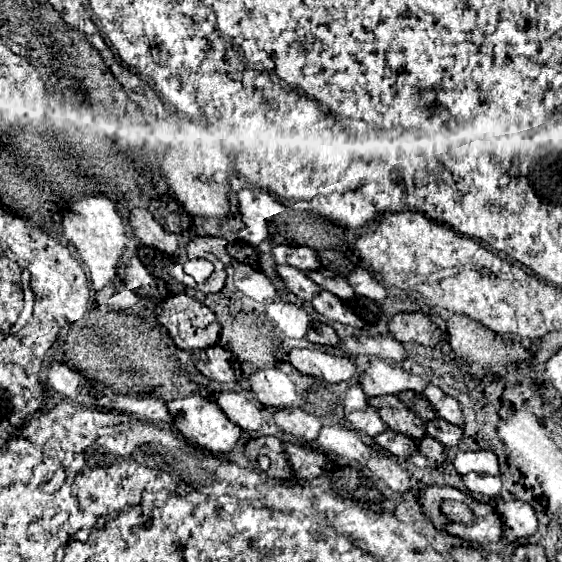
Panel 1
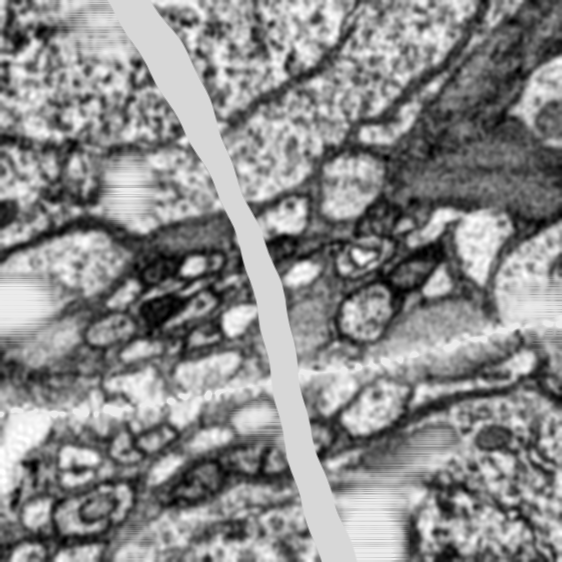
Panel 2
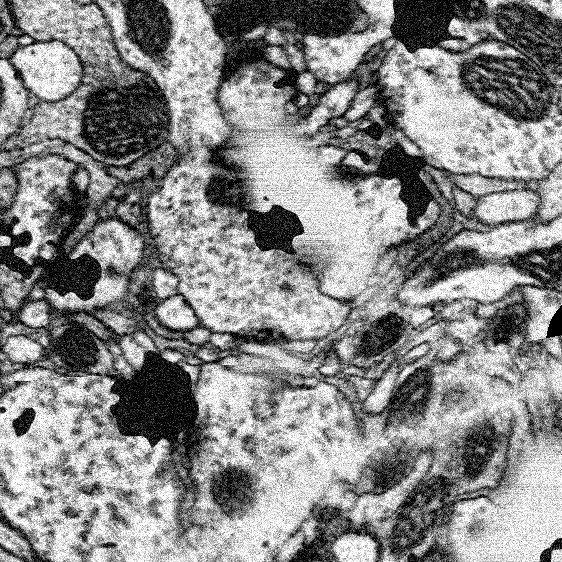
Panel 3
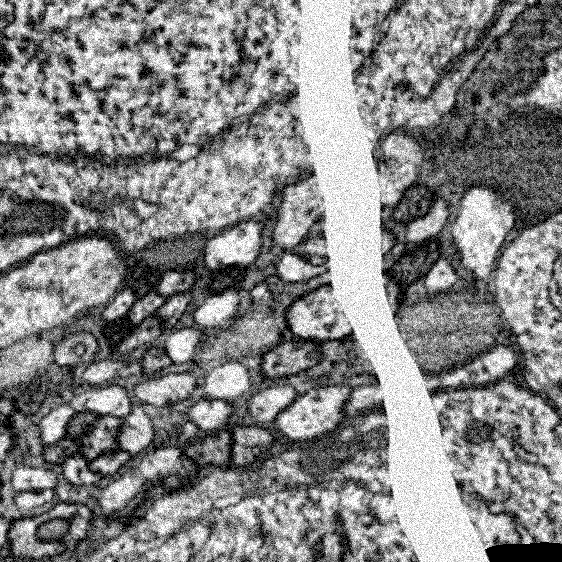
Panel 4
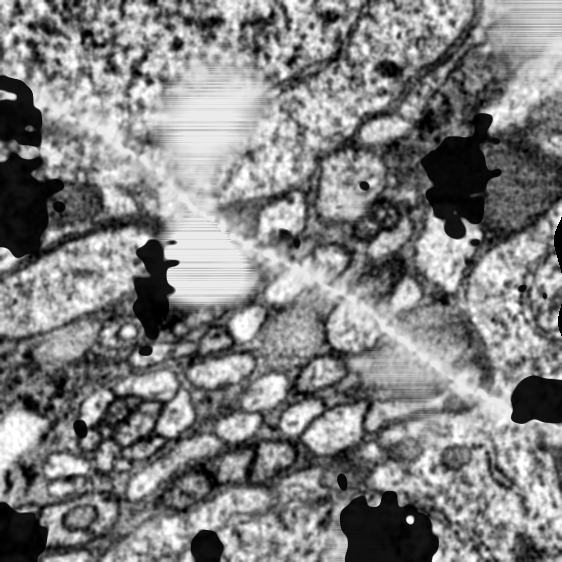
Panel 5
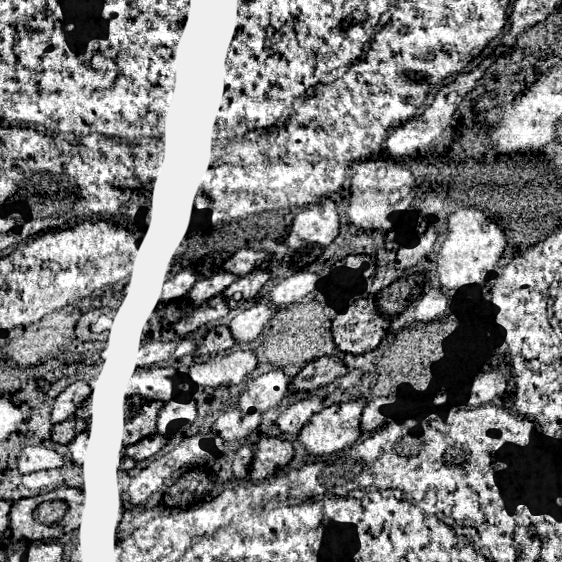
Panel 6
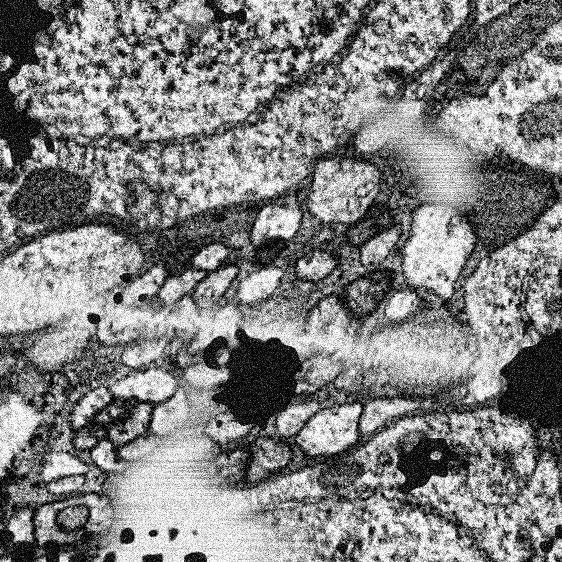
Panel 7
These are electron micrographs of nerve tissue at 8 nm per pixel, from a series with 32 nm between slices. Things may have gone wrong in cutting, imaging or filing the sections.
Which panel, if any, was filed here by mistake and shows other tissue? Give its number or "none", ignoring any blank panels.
3

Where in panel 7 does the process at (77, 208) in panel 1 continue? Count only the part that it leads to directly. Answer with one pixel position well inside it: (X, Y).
(441, 241)

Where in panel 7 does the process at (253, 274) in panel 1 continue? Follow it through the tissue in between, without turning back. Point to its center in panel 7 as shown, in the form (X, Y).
(261, 285)

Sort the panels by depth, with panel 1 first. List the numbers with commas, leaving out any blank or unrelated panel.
1, 2, 4, 5, 6, 7

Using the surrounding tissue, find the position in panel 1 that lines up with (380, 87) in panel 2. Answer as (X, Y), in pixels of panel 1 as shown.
(182, 81)

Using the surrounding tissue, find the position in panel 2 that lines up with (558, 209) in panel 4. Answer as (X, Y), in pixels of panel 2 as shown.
(554, 219)

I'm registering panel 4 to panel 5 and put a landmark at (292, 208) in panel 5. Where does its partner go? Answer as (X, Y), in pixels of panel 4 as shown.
(239, 239)

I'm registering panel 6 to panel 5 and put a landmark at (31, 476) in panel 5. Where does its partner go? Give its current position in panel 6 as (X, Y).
(7, 468)

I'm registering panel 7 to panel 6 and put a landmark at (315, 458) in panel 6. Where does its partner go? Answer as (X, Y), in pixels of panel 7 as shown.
(316, 459)

